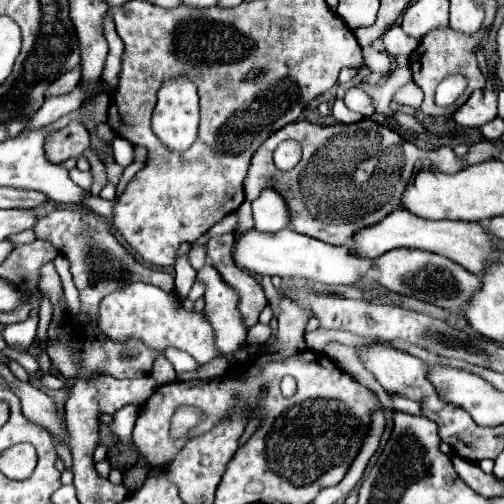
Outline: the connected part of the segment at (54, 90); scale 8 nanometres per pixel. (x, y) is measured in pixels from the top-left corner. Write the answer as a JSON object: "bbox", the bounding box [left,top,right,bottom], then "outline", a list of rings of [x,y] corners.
{"bbox":[48,66,82,96],"outline":[[[76,66],[74,70],[66,72],[58,80],[54,80],[54,84],[48,88],[48,96],[62,96],[62,94],[72,92],[78,86],[80,76],[82,76],[82,66]]]}

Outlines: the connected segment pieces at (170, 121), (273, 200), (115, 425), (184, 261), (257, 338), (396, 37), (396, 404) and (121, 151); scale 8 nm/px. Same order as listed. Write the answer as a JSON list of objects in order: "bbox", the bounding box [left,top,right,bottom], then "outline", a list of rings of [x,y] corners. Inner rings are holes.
[{"bbox":[152,76,198,152],"outline":[[[184,76],[170,78],[162,84],[158,92],[158,104],[152,114],[152,130],[162,140],[164,146],[176,152],[188,150],[198,138],[198,94],[196,84]]]},{"bbox":[252,188,290,232],"outline":[[[264,188],[252,202],[254,228],[260,232],[280,232],[290,226],[290,210],[286,200],[274,188]]]},{"bbox":[110,404,138,442],"outline":[[[128,404],[128,406],[120,408],[120,410],[114,414],[114,422],[110,424],[110,432],[112,432],[118,440],[122,440],[122,442],[130,442],[136,416],[138,416],[138,408],[136,408],[134,404]]]},{"bbox":[174,254,196,300],"outline":[[[188,254],[180,256],[174,266],[175,287],[180,297],[184,300],[188,297],[196,276],[196,271],[189,262]]]},{"bbox":[248,324,272,344],"outline":[[[256,324],[248,332],[248,344],[266,344],[272,336],[272,328],[268,324]]]},{"bbox":[382,26,419,56],"outline":[[[400,26],[388,28],[388,32],[382,38],[384,38],[384,48],[390,56],[398,56],[398,54],[410,56],[414,52],[416,44],[419,44],[418,40],[408,36]]]},{"bbox":[389,394,422,416],"outline":[[[389,394],[389,396],[392,399],[393,408],[396,411],[401,411],[416,416],[422,415],[421,406],[419,403],[400,397],[396,394]]]},{"bbox":[112,136,134,166],"outline":[[[116,136],[112,140],[112,148],[114,148],[114,158],[116,158],[116,162],[120,166],[128,166],[134,160],[134,148],[132,148],[132,144],[126,138]]]}]

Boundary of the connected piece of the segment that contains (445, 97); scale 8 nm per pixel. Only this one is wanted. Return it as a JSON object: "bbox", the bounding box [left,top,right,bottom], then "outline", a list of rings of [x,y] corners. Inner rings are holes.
{"bbox":[438,74,468,106],"outline":[[[452,74],[448,80],[442,80],[438,86],[438,104],[448,104],[450,106],[464,92],[468,80],[462,74]]]}

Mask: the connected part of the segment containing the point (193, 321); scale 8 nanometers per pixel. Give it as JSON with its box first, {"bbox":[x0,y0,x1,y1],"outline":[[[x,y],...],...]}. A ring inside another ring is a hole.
{"bbox":[96,282,222,384],"outline":[[[134,282],[134,284],[128,284],[124,288],[108,294],[102,300],[102,308],[98,310],[98,322],[96,324],[98,324],[96,328],[102,334],[106,334],[108,338],[112,338],[116,342],[126,342],[134,336],[140,342],[144,342],[148,348],[156,350],[158,356],[154,360],[152,376],[158,384],[174,382],[174,366],[164,356],[164,350],[170,346],[188,352],[198,364],[206,364],[206,362],[222,356],[216,350],[214,330],[212,330],[210,322],[204,318],[204,314],[186,312],[184,306],[176,300],[176,296],[172,292],[160,290],[158,286],[152,286],[152,284]]]}

